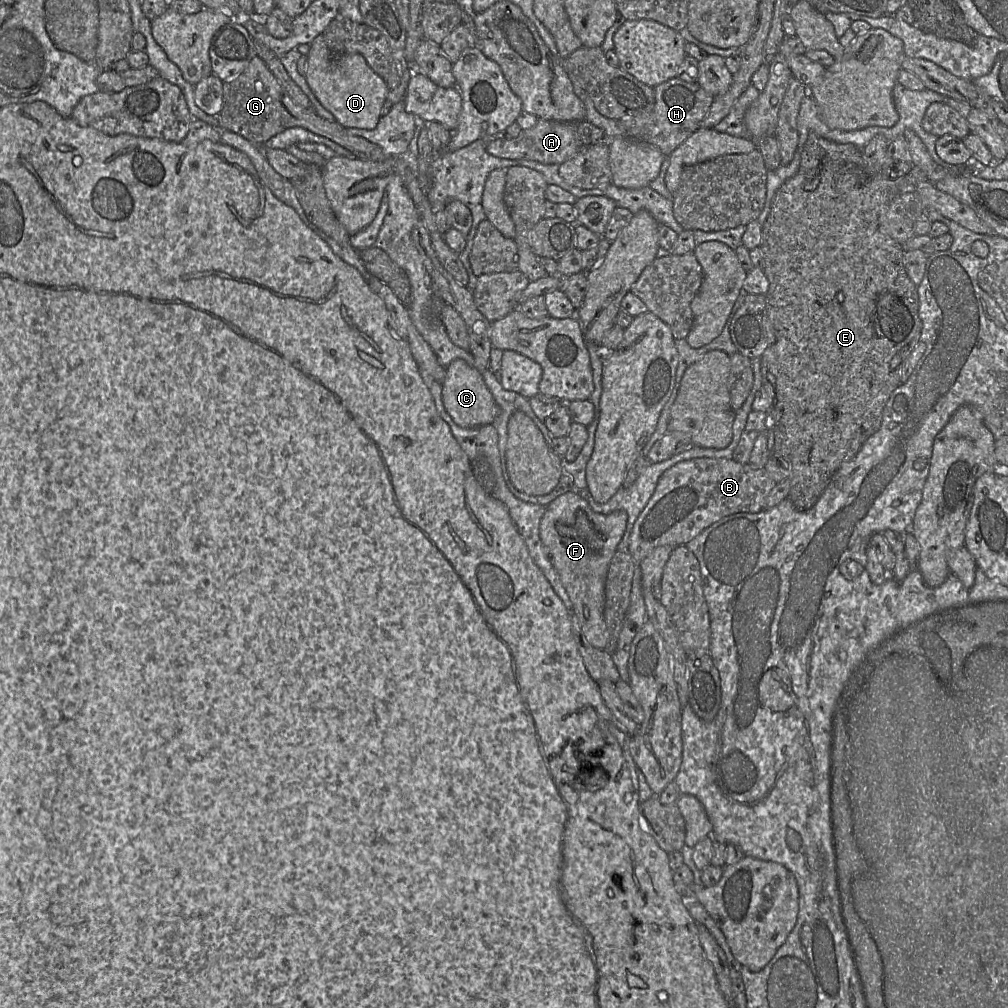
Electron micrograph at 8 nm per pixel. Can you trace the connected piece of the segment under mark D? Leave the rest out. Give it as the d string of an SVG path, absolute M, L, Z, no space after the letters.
M322 35L309 45L305 79L322 106L345 128L373 130L381 117L387 97L387 83L358 53L333 55Z

